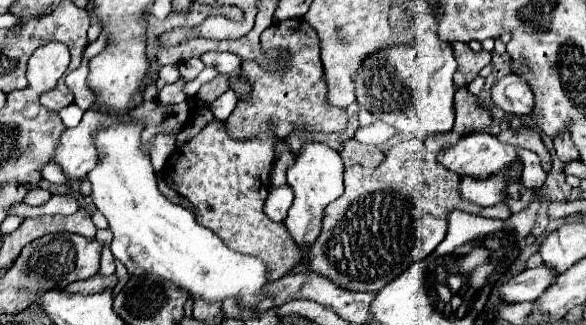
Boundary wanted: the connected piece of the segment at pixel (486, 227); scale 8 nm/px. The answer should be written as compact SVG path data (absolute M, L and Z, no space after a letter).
M461 209L449 211L447 219L447 235L441 241L441 245L433 251L433 257L445 257L451 255L457 247L479 241L487 235L501 235L503 225L497 219L485 219L481 215L467 215Z

